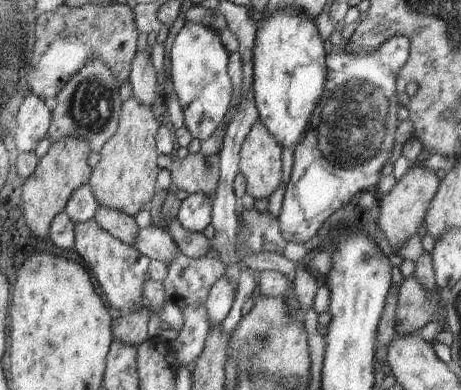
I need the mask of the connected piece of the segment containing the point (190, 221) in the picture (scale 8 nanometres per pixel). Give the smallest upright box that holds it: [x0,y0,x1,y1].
[176,194,212,233]

